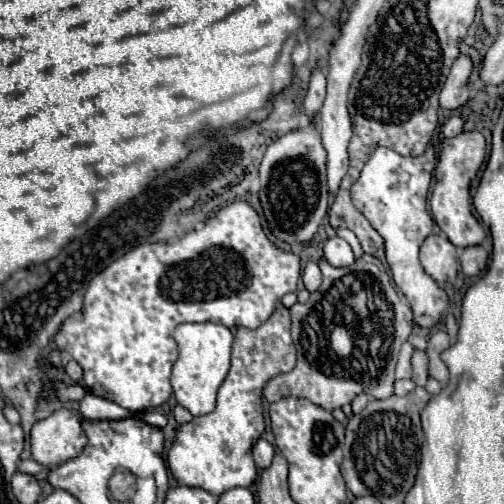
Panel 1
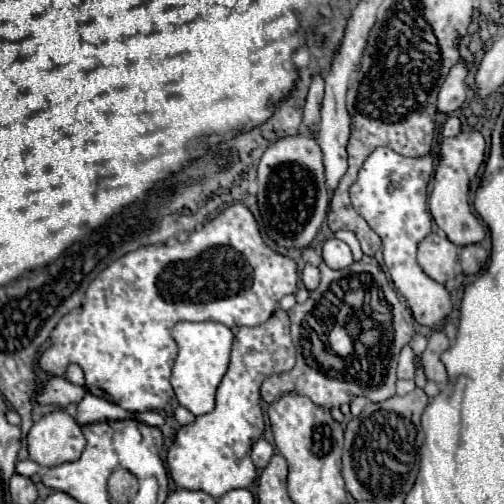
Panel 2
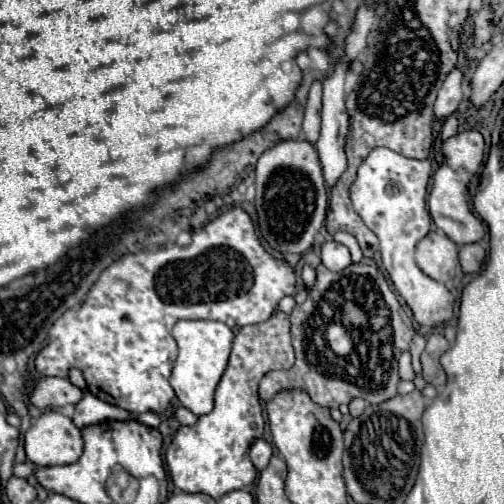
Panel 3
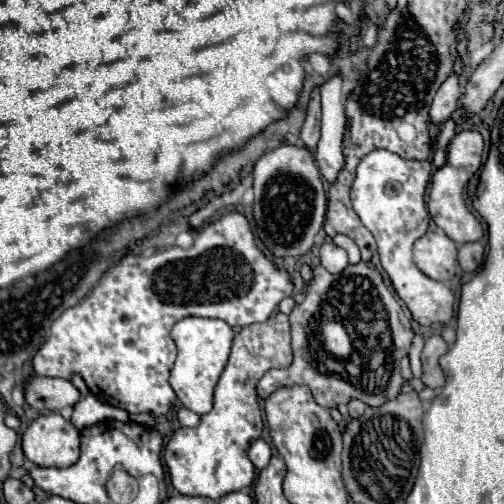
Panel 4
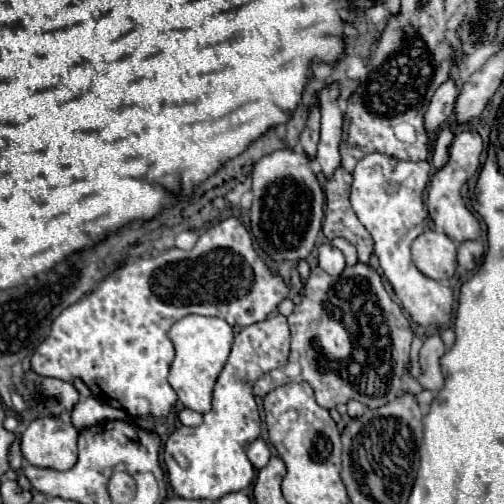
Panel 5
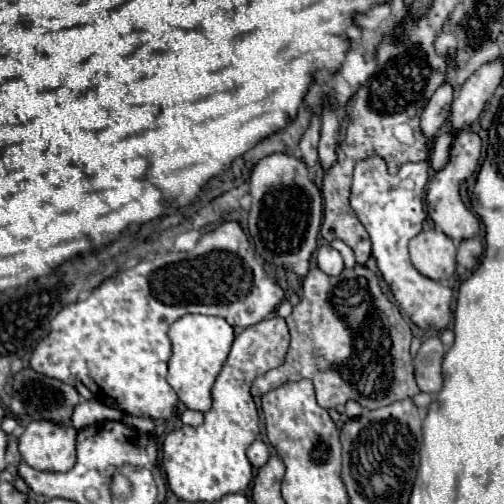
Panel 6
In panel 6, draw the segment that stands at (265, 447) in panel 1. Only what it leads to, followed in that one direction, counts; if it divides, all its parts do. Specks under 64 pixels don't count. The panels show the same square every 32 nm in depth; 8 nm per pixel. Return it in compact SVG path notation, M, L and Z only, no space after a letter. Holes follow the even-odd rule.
M254 440L254 442L248 446L246 456L248 456L248 460L250 460L256 468L262 468L262 466L268 462L270 452L268 452L268 446L266 446L262 440Z

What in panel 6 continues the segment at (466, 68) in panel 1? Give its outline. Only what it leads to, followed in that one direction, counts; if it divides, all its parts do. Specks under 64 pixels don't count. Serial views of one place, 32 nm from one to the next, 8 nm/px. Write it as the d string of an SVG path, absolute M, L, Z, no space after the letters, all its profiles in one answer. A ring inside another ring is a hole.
M442 84L434 96L430 98L426 110L424 110L424 116L422 116L422 132L424 136L434 136L442 124L450 118L450 106L452 106L452 100L454 100L454 86L452 84Z

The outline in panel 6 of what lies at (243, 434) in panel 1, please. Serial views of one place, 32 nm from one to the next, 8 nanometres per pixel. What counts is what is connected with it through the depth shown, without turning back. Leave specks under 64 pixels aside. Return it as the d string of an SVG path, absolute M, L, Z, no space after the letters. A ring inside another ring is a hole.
M278 314L254 326L244 328L232 344L228 360L212 388L212 408L204 414L204 422L196 428L182 426L172 430L164 440L162 464L170 490L188 502L216 502L226 494L242 492L252 480L252 464L246 458L246 448L260 434L260 418L250 394L256 376L284 364L290 346L286 320Z

